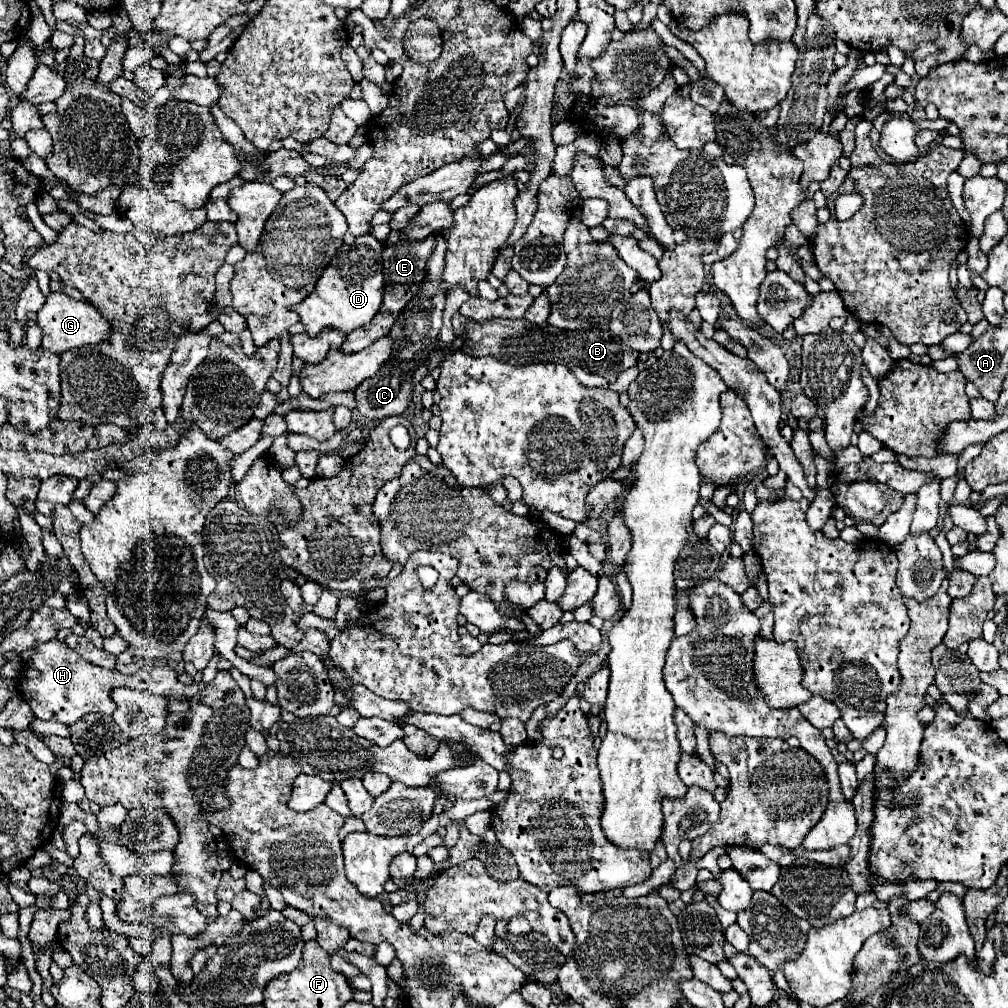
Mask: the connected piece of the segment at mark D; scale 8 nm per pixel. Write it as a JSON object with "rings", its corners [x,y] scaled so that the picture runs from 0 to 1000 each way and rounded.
{"rings":[[[361,232],[351,238],[351,242],[339,242],[337,250],[329,256],[325,266],[321,266],[313,286],[290,308],[296,310],[304,331],[313,333],[321,325],[335,325],[339,329],[349,329],[355,323],[365,321],[379,302],[381,274],[379,274],[379,242],[369,234]]]}

